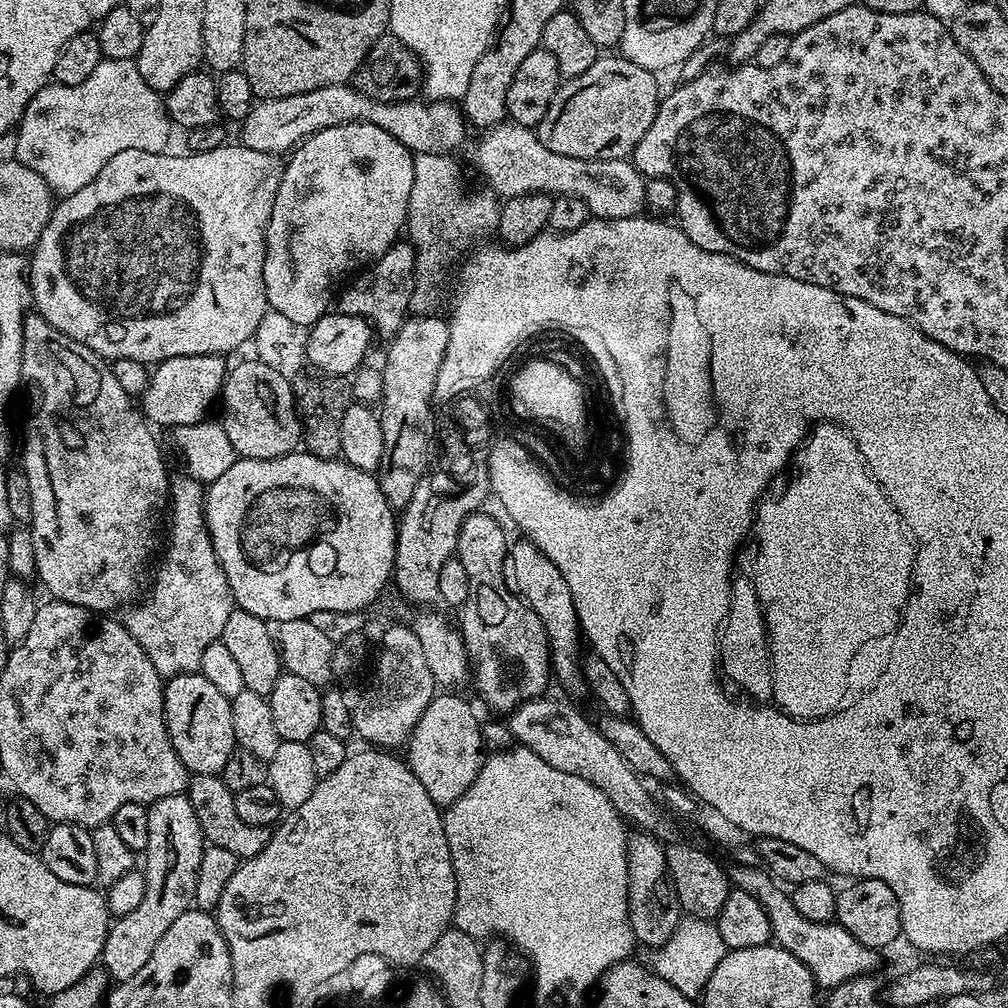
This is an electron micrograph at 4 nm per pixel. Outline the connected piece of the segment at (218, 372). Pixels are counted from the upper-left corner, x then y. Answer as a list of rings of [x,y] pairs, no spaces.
[[[198,354],[197,356],[179,356],[178,358],[166,358],[162,363],[151,369],[148,385],[142,397],[142,411],[149,424],[159,426],[165,430],[181,428],[197,424],[205,419],[212,408],[212,403],[221,399],[224,391],[224,377],[226,375],[226,363],[223,355],[211,356],[210,354]]]

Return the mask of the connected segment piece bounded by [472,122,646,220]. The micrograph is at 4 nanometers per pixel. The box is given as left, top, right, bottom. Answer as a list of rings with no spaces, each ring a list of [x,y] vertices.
[[[501,122],[487,129],[472,152],[472,160],[485,176],[487,187],[501,198],[551,194],[581,199],[597,220],[621,220],[645,211],[646,178],[633,166],[631,159],[579,160],[548,150],[533,129]]]

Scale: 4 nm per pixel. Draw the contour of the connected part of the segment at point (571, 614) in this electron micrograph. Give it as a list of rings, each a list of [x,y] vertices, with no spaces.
[[[520,538],[514,546],[509,547],[506,561],[506,575],[515,591],[519,593],[525,604],[542,622],[548,635],[548,647],[554,653],[554,680],[564,684],[568,692],[576,692],[582,688],[582,633],[580,619],[572,606],[570,586],[562,578],[562,570],[542,554],[542,550],[531,540]]]

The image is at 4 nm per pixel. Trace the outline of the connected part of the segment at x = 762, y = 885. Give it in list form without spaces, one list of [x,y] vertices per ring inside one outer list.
[[[736,864],[735,867],[732,869],[729,869],[729,881],[731,882],[731,885],[733,887],[740,888],[742,890],[746,890],[747,893],[754,894],[756,898],[758,898],[758,902],[762,903],[763,909],[766,910],[767,917],[770,918],[770,924],[771,924],[771,932],[773,941],[779,946],[787,950],[788,953],[794,954],[796,958],[798,958],[799,961],[802,961],[803,964],[811,970],[812,977],[815,978],[817,985],[825,990],[831,990],[833,988],[836,988],[838,985],[840,985],[844,981],[848,981],[854,977],[860,977],[860,976],[867,976],[871,975],[872,973],[875,973],[877,970],[877,966],[880,962],[878,956],[879,953],[870,947],[862,946],[860,942],[852,934],[850,934],[849,931],[847,931],[844,927],[842,927],[838,922],[830,922],[830,923],[816,923],[811,922],[810,919],[803,918],[802,914],[798,912],[798,910],[795,909],[793,900],[791,898],[791,895],[772,877],[767,873],[765,869],[756,867],[755,865],[741,865]]]

